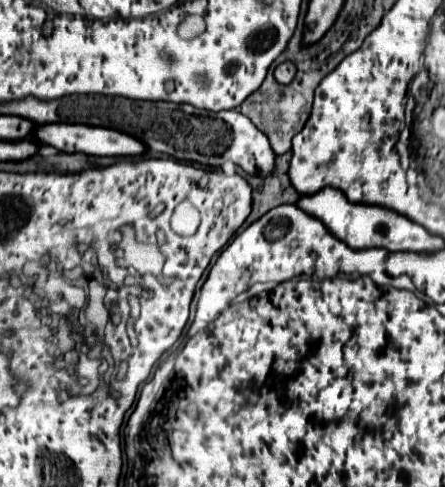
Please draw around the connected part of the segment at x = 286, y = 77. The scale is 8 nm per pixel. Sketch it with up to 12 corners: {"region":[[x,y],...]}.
{"region":[[285,61],[275,69],[275,79],[283,85],[295,77],[295,65]]}

